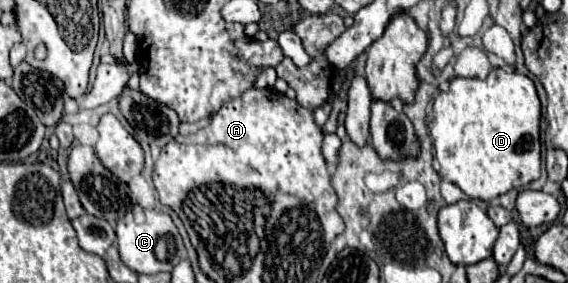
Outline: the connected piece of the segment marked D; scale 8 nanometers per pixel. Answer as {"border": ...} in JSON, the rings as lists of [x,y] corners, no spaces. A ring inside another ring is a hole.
{"border":[[[493,69],[485,79],[451,79],[449,91],[439,91],[433,109],[427,115],[427,127],[435,145],[439,175],[455,183],[471,199],[491,201],[511,189],[519,189],[540,177],[541,168],[541,102],[535,85],[527,75]]]}

